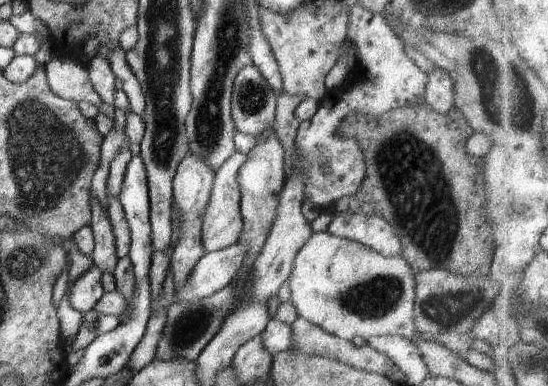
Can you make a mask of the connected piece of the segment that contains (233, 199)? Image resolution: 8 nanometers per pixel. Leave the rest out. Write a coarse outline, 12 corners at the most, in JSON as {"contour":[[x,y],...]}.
{"contour":[[235,151],[215,173],[203,219],[206,252],[240,239],[238,171]]}

